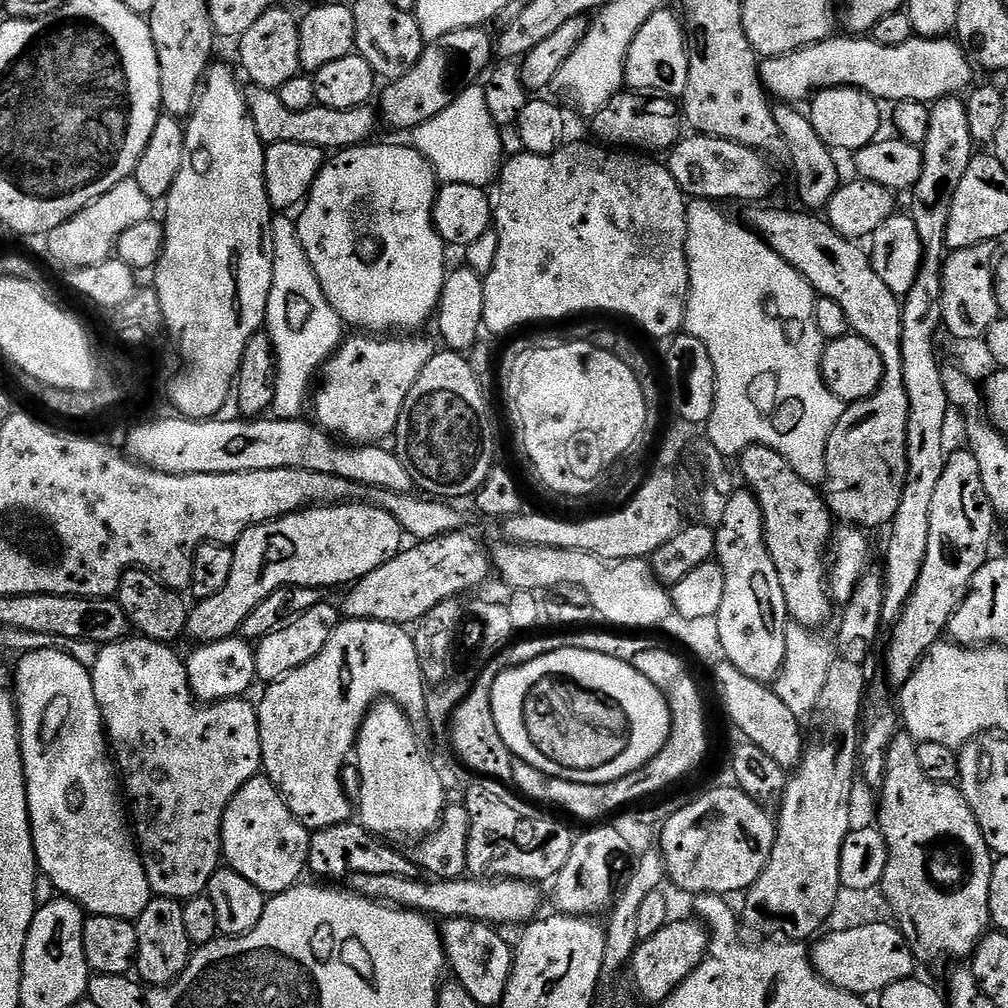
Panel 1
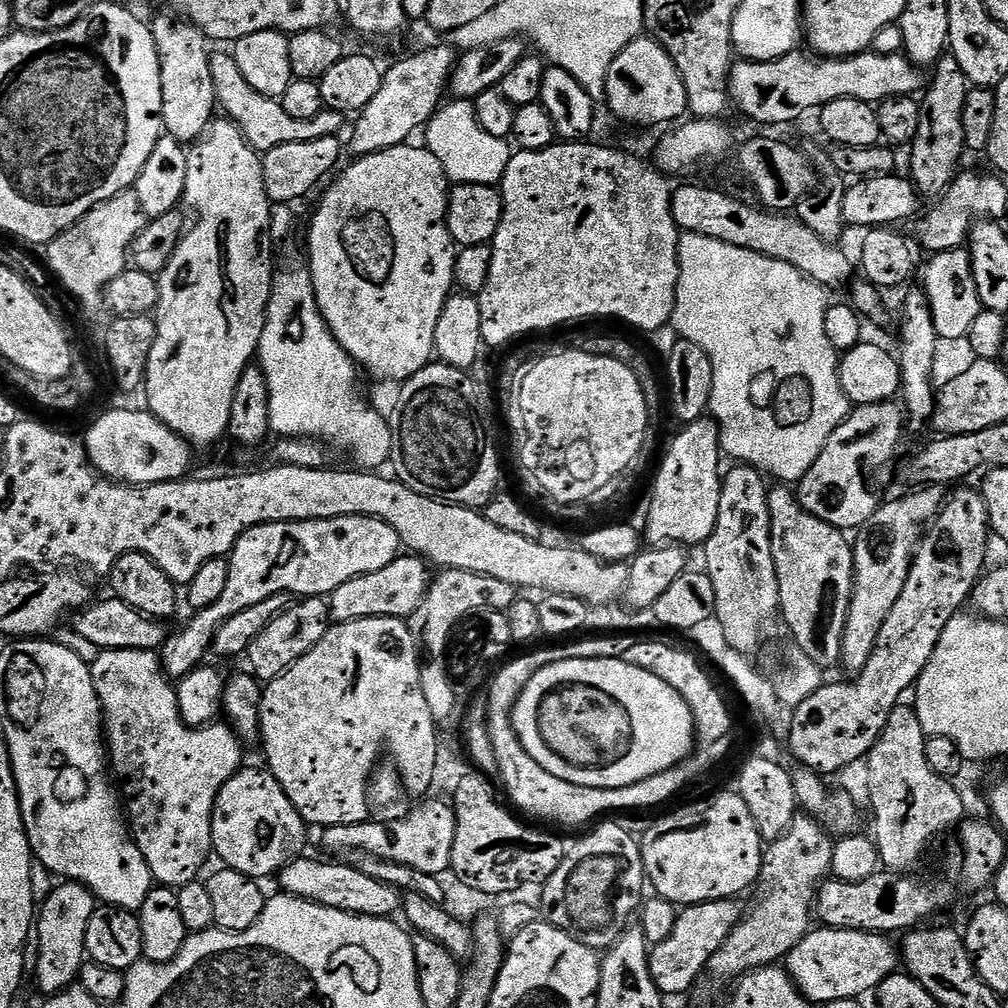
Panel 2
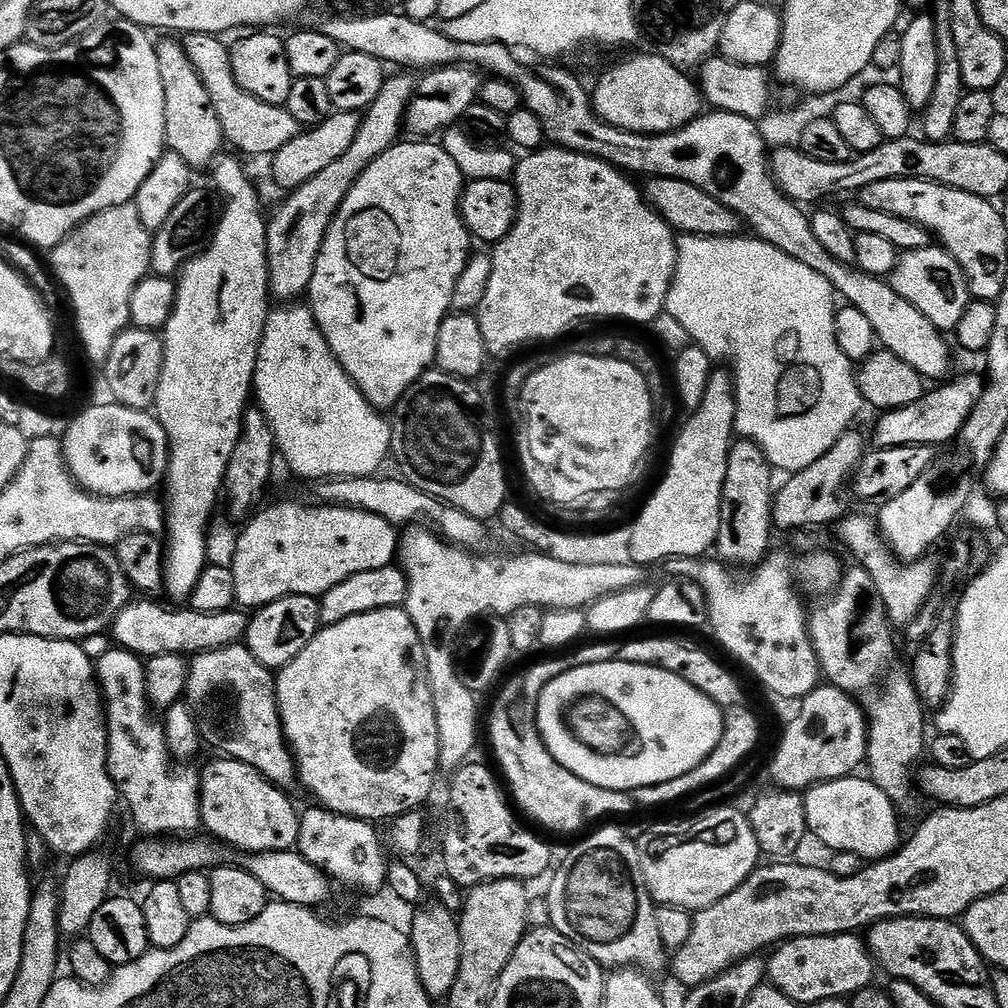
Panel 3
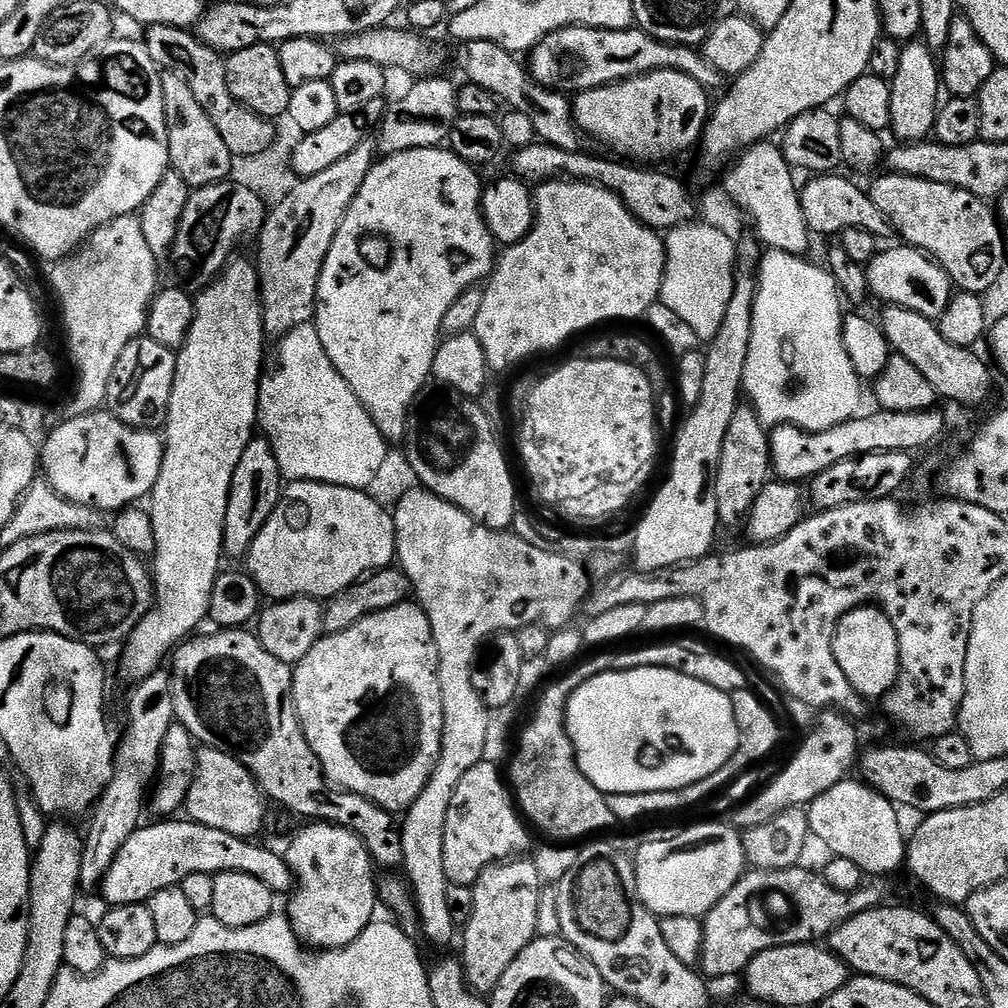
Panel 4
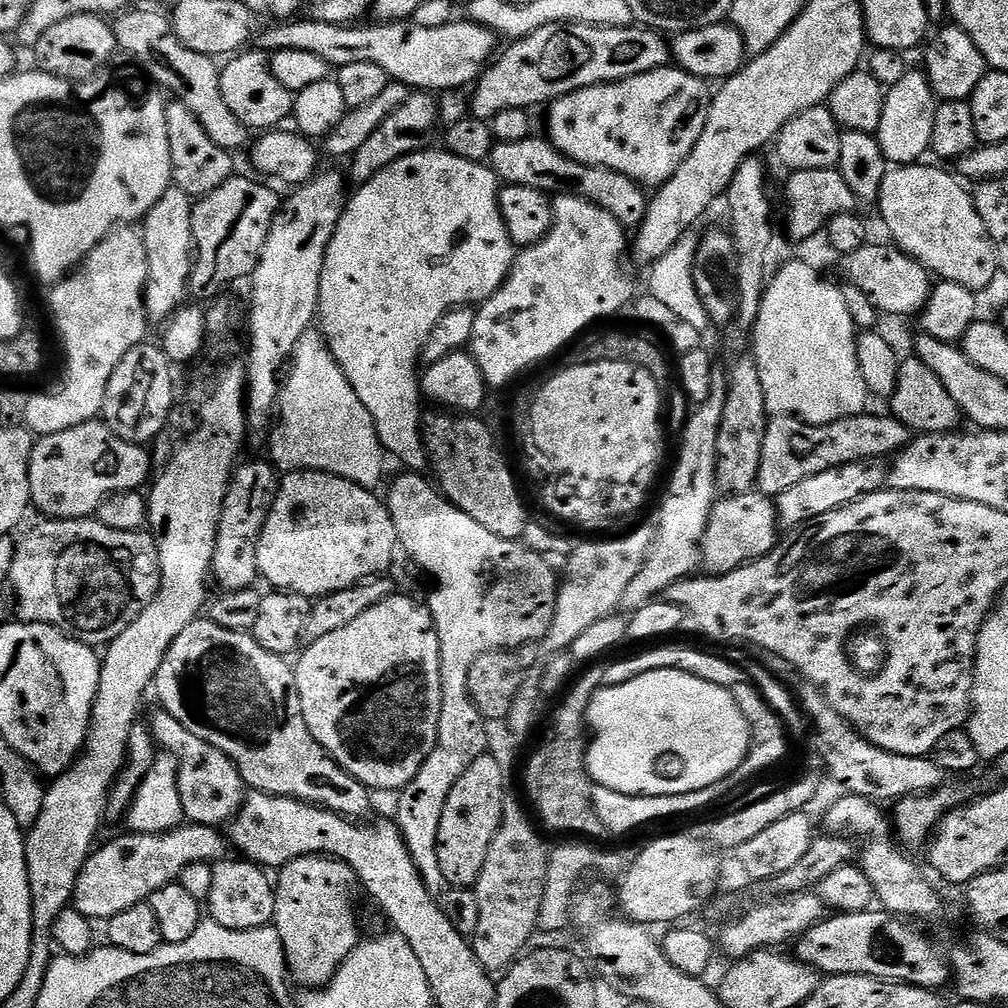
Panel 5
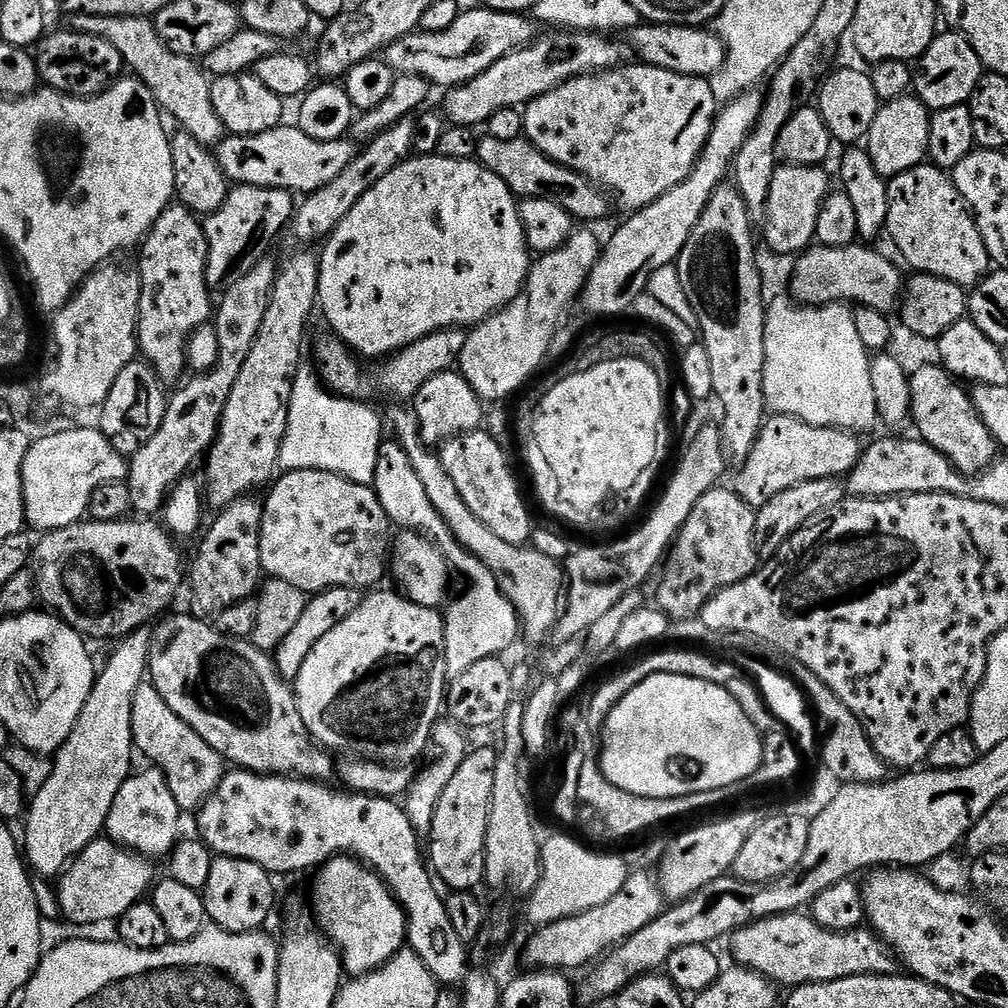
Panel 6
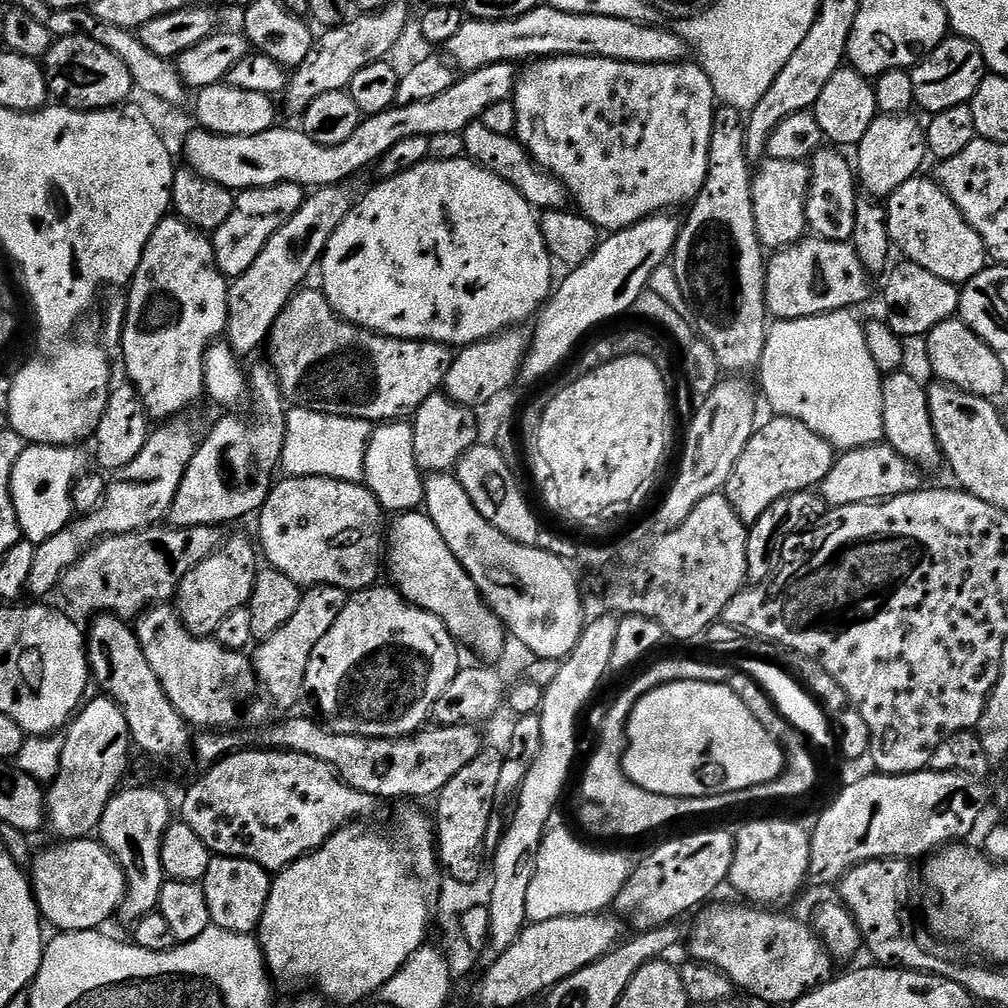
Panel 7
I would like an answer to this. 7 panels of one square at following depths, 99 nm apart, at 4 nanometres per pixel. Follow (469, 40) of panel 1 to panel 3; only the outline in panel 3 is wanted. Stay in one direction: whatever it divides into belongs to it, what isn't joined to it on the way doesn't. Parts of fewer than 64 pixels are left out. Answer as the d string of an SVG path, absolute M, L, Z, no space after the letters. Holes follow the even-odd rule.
M408 74L396 75L400 76L389 75L385 79L378 98L374 98L374 102L369 108L364 109L358 126L358 134L354 137L354 142L350 142L350 150L346 150L346 154L342 154L342 158L338 158L338 162L326 166L326 170L314 174L314 178L310 178L310 182L291 189L287 193L288 201L273 216L270 216L268 220L268 290L275 299L277 296L280 302L296 302L307 293L310 278L314 278L314 266L318 262L322 242L326 238L328 227L332 225L336 211L342 206L346 194L350 194L354 182L368 169L370 162L374 162L382 154L386 154L386 150L393 148L401 139L400 128L402 132L405 127L404 115L408 109L408 102L416 95L417 81L411 80L408 77L411 75Z

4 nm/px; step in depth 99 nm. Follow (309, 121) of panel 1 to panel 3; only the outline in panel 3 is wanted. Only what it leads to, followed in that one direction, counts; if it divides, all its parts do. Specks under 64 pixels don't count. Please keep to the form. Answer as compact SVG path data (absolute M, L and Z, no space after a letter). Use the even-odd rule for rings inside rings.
M206 34L184 36L182 40L194 70L198 70L198 78L202 78L202 86L206 86L206 94L210 94L214 102L218 122L222 122L225 141L229 145L233 144L241 157L271 158L278 150L282 150L282 146L286 146L286 142L290 142L290 138L300 133L302 126L294 118L294 114L288 112L287 107L262 102L254 98L254 94L246 94L246 90L238 86L234 79L234 70L230 66L230 48L224 42L219 36Z

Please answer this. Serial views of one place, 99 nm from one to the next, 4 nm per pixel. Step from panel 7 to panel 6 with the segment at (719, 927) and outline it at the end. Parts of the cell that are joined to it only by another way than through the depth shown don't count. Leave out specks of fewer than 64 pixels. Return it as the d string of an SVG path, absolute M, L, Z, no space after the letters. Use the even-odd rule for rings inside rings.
M803 911L771 916L765 920L747 924L745 928L737 928L730 937L730 943L732 943L732 956L736 959L733 961L739 967L754 970L777 986L785 984L788 990L795 990L801 984L834 982L851 976L891 976L898 968L896 951L867 927L861 926L855 932L826 930L818 926L818 922L814 922L811 915Z

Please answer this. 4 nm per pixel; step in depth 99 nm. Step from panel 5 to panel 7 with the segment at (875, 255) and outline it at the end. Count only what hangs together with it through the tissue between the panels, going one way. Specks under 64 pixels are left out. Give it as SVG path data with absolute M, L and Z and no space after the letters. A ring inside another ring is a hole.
M805 238L791 244L789 248L779 249L773 256L776 257L767 261L764 273L764 303L776 320L797 320L807 316L821 316L827 312L852 310L855 309L855 304L866 303L872 292L868 285L870 273L862 266L851 242L843 244L819 238Z

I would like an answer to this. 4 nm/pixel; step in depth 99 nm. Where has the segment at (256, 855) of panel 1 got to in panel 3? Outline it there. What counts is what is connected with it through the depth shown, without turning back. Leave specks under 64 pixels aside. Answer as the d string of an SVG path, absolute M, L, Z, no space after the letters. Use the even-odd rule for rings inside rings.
M216 759L220 760L203 769L200 777L200 823L203 831L221 845L229 844L237 848L240 854L293 851L301 813L296 812L289 793L270 783L261 772L246 762Z

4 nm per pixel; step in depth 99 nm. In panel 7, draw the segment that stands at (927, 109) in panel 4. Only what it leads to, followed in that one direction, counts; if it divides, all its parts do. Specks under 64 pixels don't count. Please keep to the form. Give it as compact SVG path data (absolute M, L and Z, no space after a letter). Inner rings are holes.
M901 114L899 116L877 115L876 121L862 134L860 143L855 145L854 171L861 189L864 188L869 197L887 198L891 196L902 182L908 180L908 168L919 173L926 161L926 145L924 143L924 128L915 120L915 115Z

